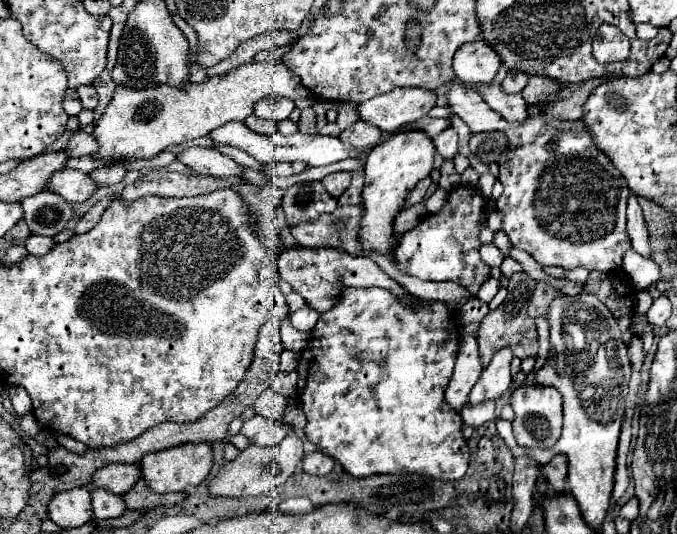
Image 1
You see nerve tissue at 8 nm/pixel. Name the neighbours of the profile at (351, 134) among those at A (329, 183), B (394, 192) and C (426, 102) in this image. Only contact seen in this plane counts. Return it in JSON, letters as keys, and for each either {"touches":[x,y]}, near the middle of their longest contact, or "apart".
{"A":"apart","B":{"touches":[374,145]},"C":{"touches":[373,125]}}

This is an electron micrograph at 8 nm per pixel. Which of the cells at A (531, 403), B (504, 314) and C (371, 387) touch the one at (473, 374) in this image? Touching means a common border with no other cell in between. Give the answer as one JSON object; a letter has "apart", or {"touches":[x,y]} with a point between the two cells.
{"A":"apart","B":{"touches":[478,351]},"C":{"touches":[449,380]}}

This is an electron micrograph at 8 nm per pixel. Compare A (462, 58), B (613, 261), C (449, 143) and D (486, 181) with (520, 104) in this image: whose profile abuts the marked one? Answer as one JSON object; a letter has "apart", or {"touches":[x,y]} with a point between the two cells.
{"A":{"touches":[484,84]},"B":{"touches":[499,113]},"C":"apart","D":"apart"}

